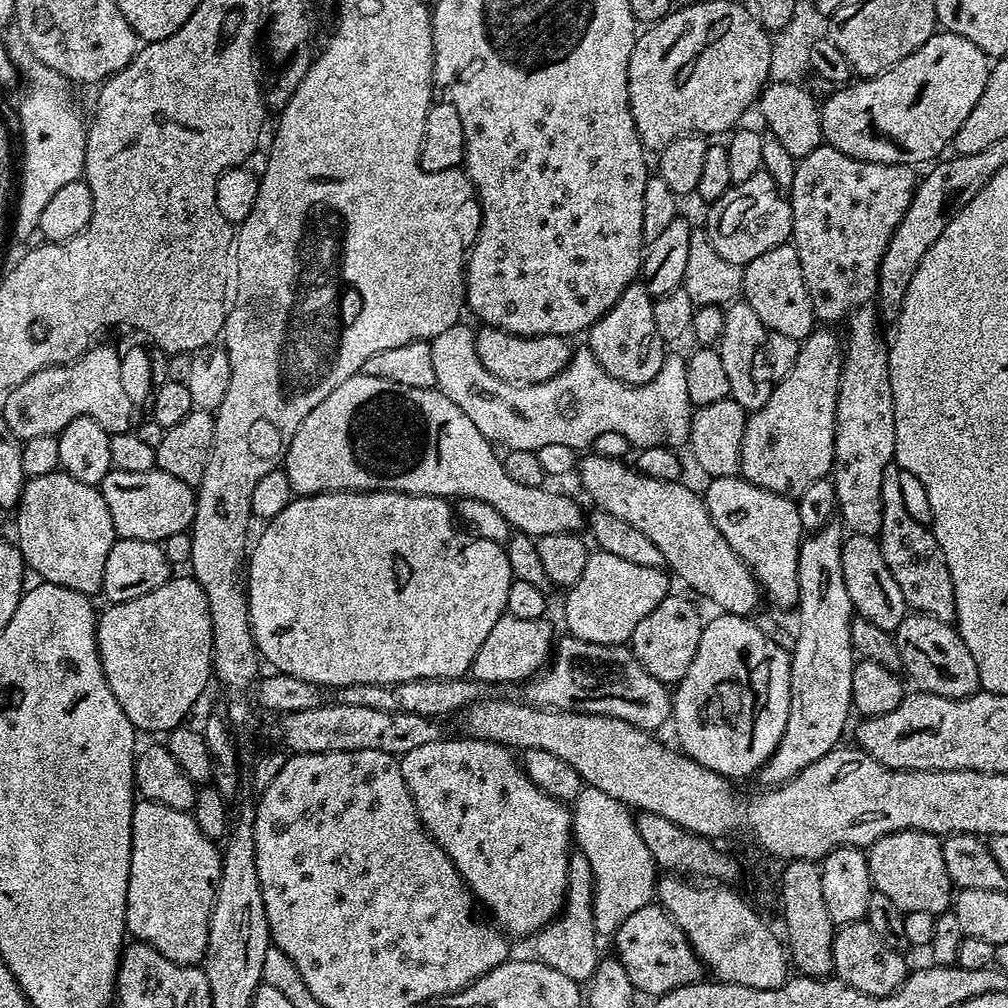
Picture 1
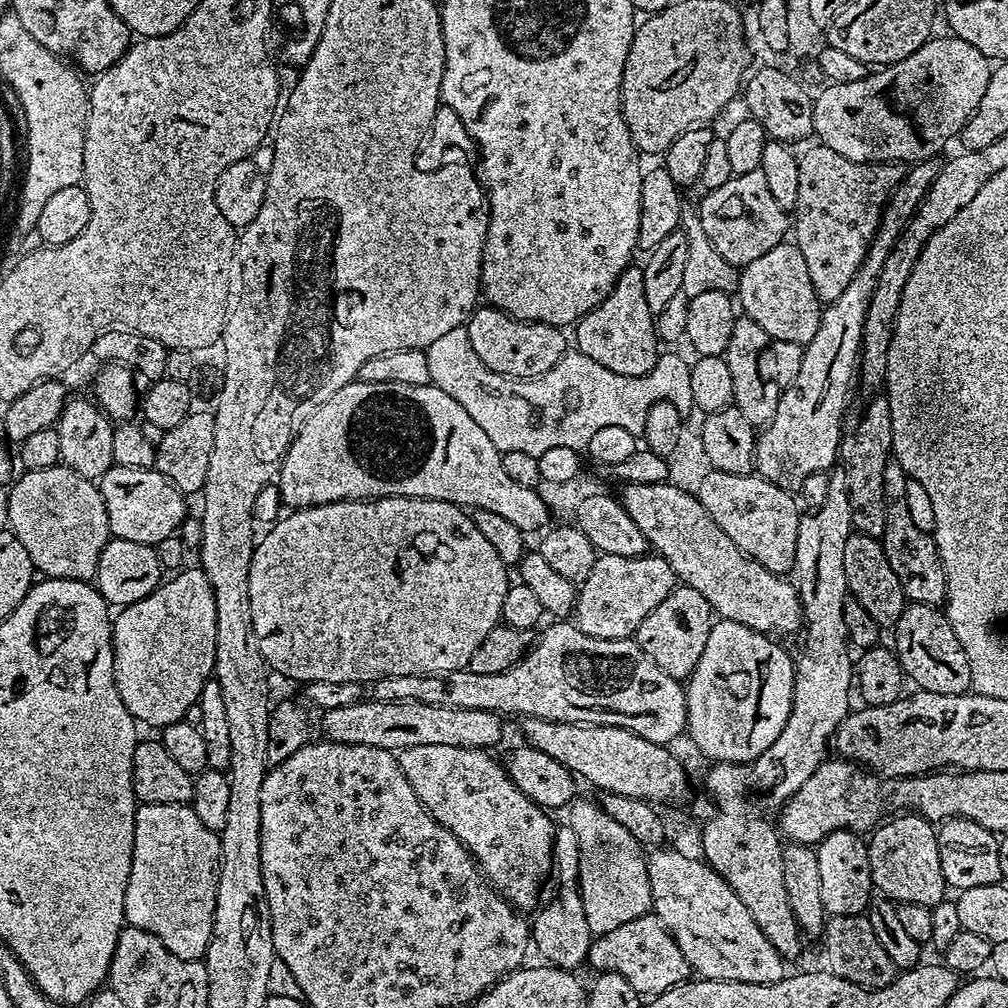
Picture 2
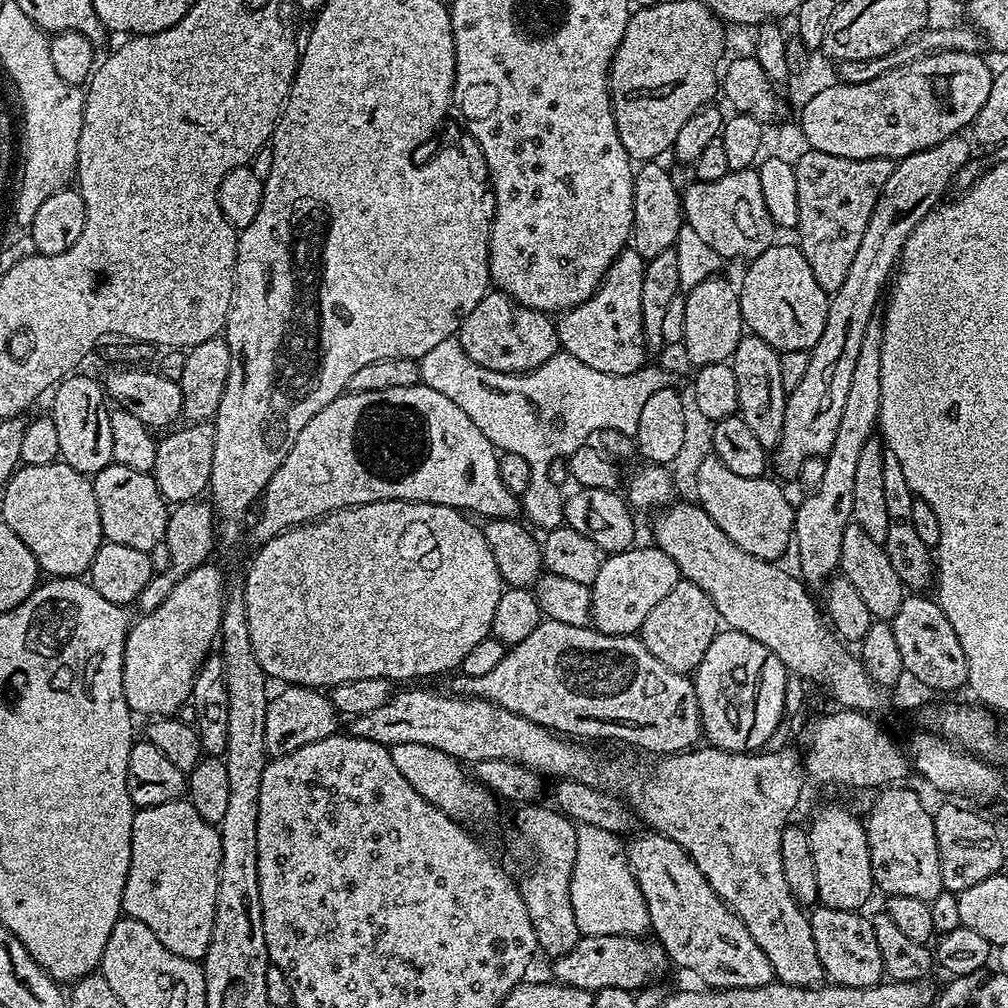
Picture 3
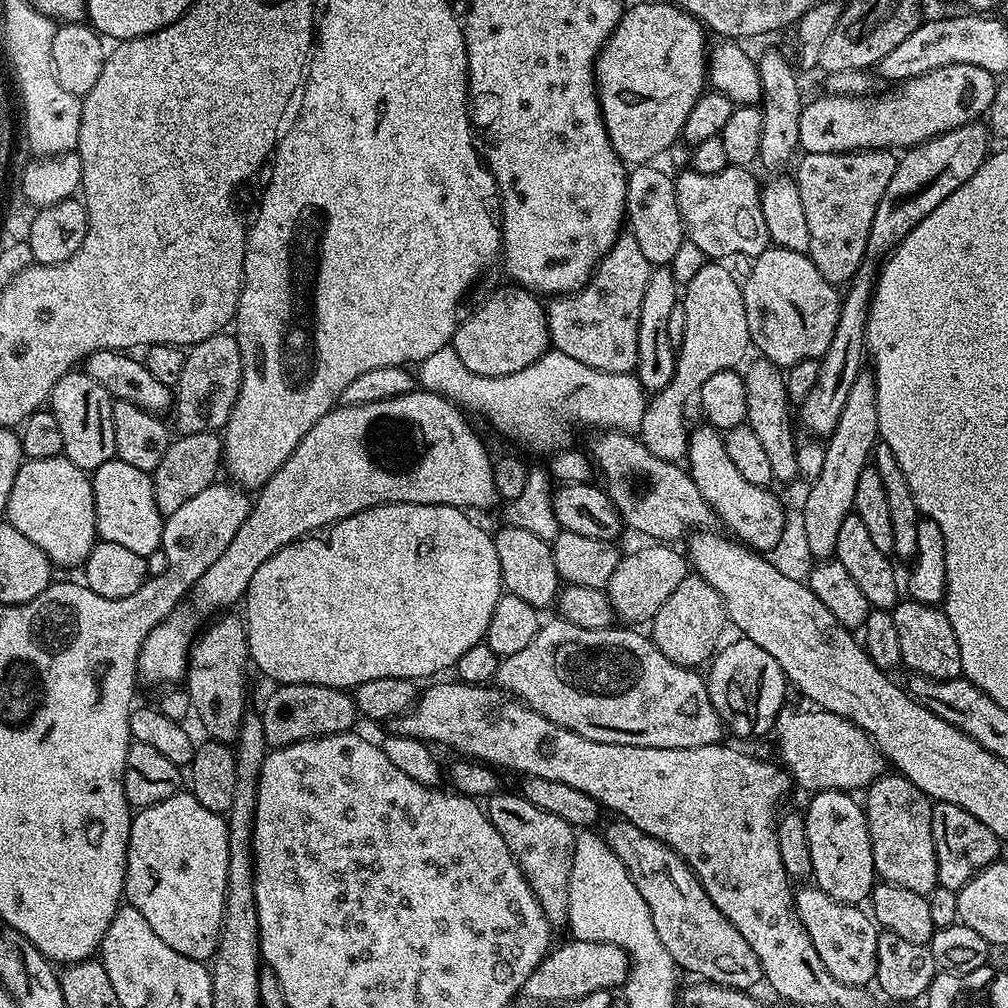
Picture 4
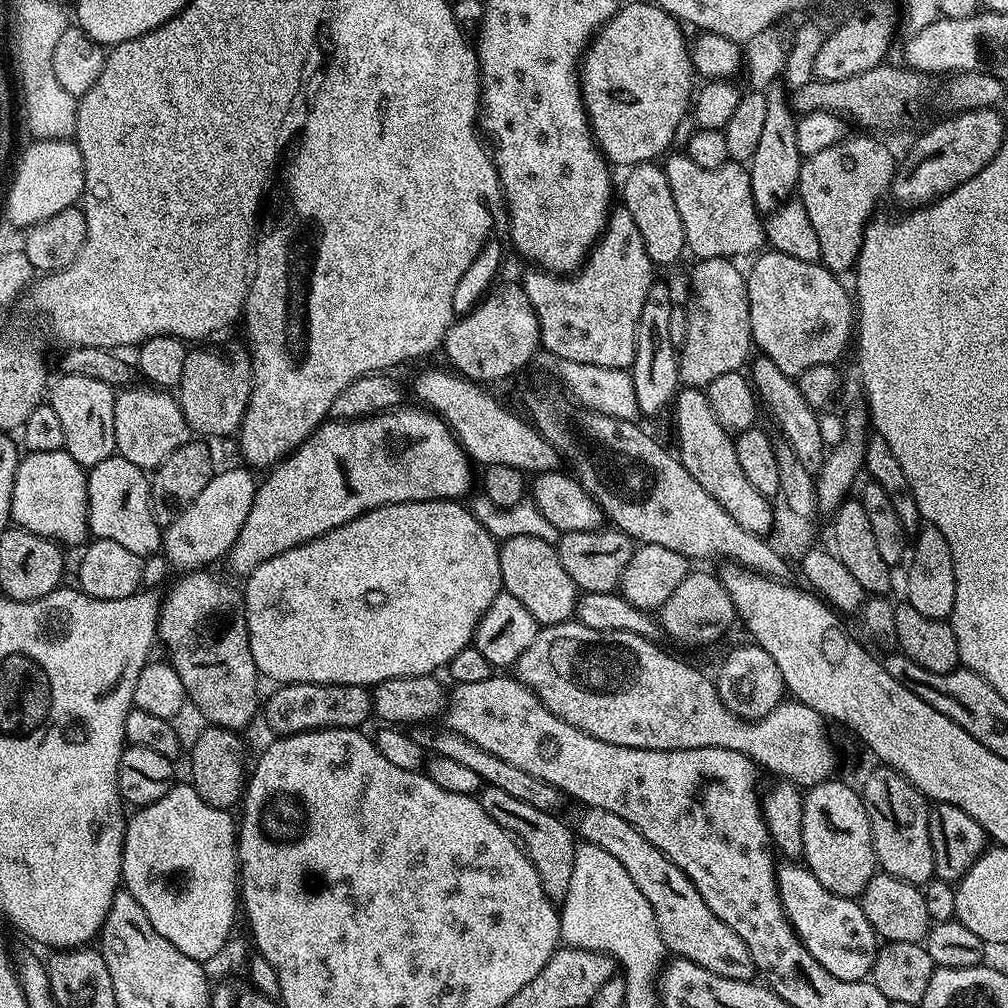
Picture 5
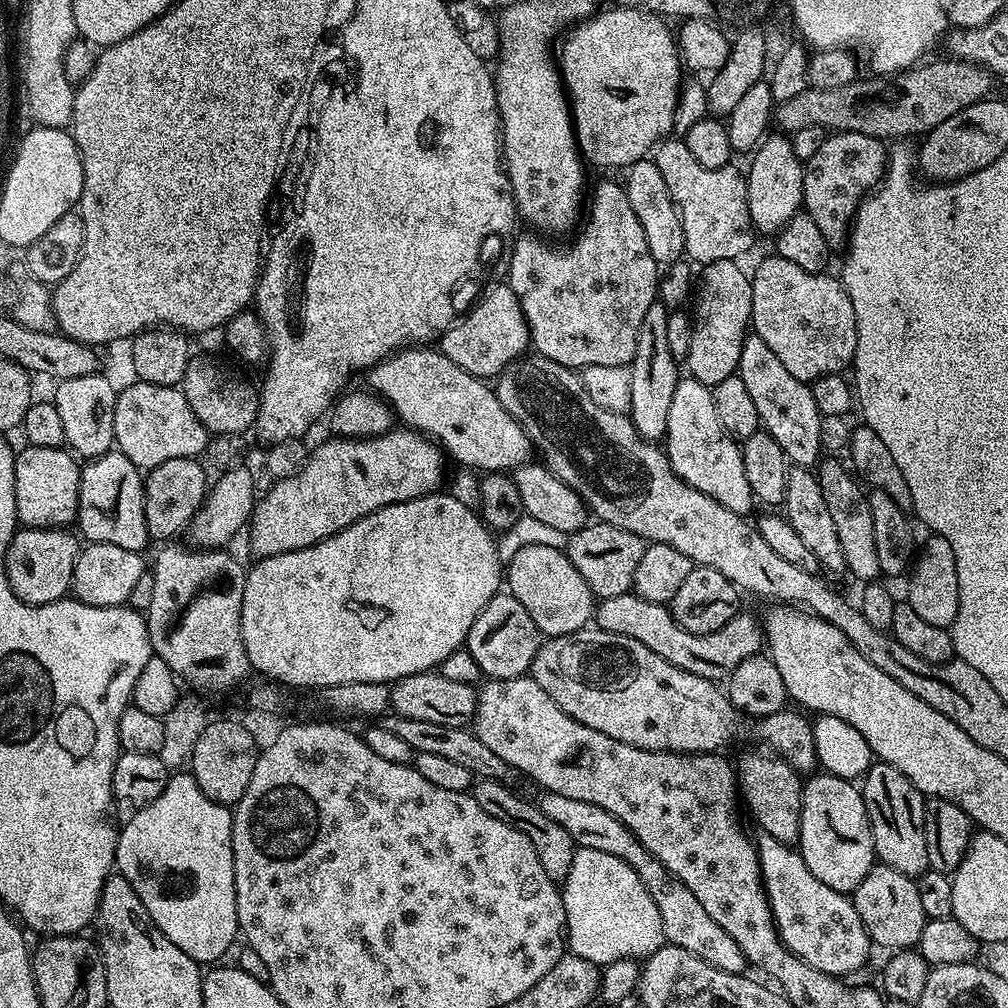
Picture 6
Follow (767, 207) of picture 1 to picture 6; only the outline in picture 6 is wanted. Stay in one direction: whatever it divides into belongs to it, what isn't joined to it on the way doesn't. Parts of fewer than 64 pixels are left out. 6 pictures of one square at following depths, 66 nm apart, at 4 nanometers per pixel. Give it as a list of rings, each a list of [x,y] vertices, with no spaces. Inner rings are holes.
[[[665,138],[656,145],[654,159],[666,182],[666,190],[670,190],[676,209],[680,211],[680,221],[684,231],[684,250],[689,261],[697,260],[700,266],[718,262],[719,259],[736,260],[752,244],[754,229],[750,218],[750,206],[748,205],[748,181],[745,173],[736,169],[736,166],[719,168],[718,170],[706,170],[702,162],[698,162],[686,150],[683,139]]]

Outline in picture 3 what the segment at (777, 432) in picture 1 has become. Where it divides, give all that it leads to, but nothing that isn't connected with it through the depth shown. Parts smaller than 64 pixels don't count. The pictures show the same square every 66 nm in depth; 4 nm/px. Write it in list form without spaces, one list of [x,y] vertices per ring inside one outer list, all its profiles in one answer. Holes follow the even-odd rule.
[[[957,134],[926,150],[918,150],[905,156],[903,160],[895,161],[890,178],[886,178],[886,186],[882,186],[882,194],[874,206],[874,214],[870,214],[870,222],[866,222],[866,234],[862,234],[858,254],[854,254],[854,262],[850,262],[850,270],[842,286],[838,286],[838,290],[828,301],[826,330],[810,350],[806,378],[802,378],[802,382],[793,392],[787,393],[782,438],[770,456],[770,464],[773,469],[776,467],[777,477],[785,476],[786,479],[795,481],[807,460],[818,460],[827,456],[830,448],[834,446],[834,438],[838,435],[838,422],[842,418],[842,409],[846,406],[846,393],[850,390],[850,378],[854,375],[854,361],[858,359],[858,350],[862,350],[862,334],[866,334],[866,322],[870,322],[870,318],[877,315],[876,303],[879,302],[880,295],[882,300],[893,279],[894,269],[899,265],[900,257],[904,255],[904,247],[910,234],[914,234],[917,226],[947,197],[944,195],[947,194],[948,187],[953,187],[956,175],[973,159],[973,145],[968,145],[964,138],[963,135]]]

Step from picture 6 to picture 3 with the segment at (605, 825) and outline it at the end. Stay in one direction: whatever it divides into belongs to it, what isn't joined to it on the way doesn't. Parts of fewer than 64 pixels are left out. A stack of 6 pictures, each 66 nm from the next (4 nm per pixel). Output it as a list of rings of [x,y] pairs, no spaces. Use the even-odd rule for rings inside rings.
[[[644,830],[633,835],[626,847],[628,865],[648,907],[651,931],[656,931],[655,939],[675,967],[677,964],[693,972],[712,990],[757,988],[773,983],[770,958],[762,954],[762,946],[750,938],[750,930],[746,930],[742,918],[738,918],[738,914],[731,912],[726,902],[714,894],[702,870],[698,870],[692,857],[684,853],[678,842],[661,836],[659,832]]]

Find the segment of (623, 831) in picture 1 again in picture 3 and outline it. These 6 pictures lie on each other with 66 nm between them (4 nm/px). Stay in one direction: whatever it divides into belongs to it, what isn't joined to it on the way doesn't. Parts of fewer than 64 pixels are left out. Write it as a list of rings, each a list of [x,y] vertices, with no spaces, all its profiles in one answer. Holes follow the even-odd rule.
[[[576,824],[578,834],[578,858],[574,858],[574,874],[570,878],[570,906],[574,906],[574,918],[578,922],[581,936],[619,936],[643,937],[649,931],[648,907],[638,890],[634,874],[628,865],[628,850],[625,841],[610,830],[598,830],[598,826]]]

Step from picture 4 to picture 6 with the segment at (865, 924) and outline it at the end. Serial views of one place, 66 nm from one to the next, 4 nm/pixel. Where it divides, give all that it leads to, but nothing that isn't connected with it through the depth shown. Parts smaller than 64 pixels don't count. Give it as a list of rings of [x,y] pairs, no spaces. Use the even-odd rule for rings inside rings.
[[[765,832],[755,837],[754,843],[772,920],[788,951],[827,976],[848,978],[851,972],[858,971],[874,952],[874,945],[851,899],[826,886],[826,882],[818,882],[795,847],[778,842],[778,838],[770,838]]]

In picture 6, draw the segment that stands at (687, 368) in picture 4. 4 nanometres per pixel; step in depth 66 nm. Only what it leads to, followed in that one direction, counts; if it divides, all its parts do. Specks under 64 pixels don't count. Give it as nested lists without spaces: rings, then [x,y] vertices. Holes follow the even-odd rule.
[[[719,259],[718,262],[712,262],[701,269],[698,302],[695,312],[692,312],[690,350],[687,351],[684,364],[693,379],[711,388],[739,369],[744,338],[751,323],[751,277],[738,265],[736,260]]]

